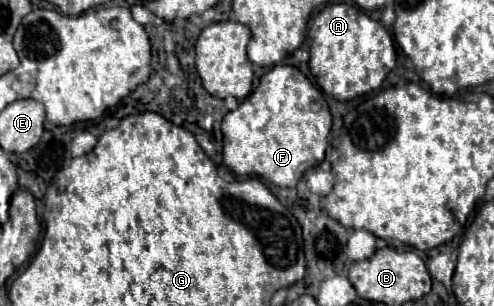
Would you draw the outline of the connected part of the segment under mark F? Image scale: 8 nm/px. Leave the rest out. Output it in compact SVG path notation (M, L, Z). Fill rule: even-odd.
M278 64L260 78L258 88L246 96L234 112L224 116L223 163L238 176L258 176L274 186L296 186L306 170L318 166L324 160L330 126L332 116L322 92L296 66Z

